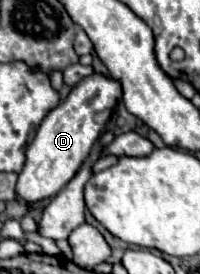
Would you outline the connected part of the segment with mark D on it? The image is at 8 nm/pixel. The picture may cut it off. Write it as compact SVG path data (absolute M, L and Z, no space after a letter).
M90 74L86 78L82 78L72 90L70 94L66 96L64 102L60 102L46 118L44 122L40 124L34 140L30 142L28 150L26 150L26 164L18 176L18 186L16 186L16 192L18 196L24 200L24 202L36 202L36 200L42 200L42 198L50 198L54 196L56 192L60 192L70 180L72 176L78 172L78 168L84 164L84 160L88 158L92 146L96 144L98 136L102 134L112 110L118 106L122 98L122 86L118 84L118 80L110 78L110 76L104 76L104 74Z

